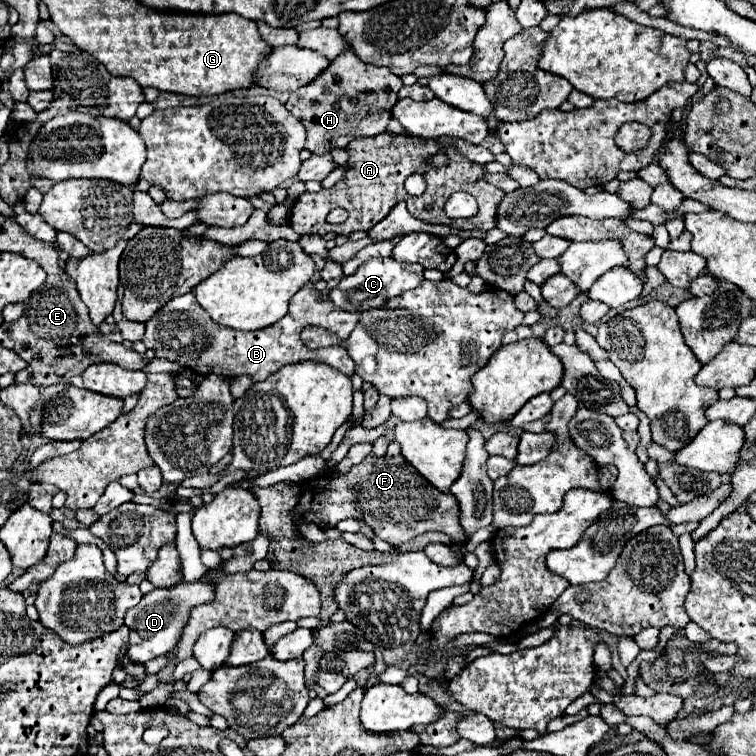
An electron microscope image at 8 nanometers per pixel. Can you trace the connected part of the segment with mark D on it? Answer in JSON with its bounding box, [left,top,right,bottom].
[124,578,216,664]

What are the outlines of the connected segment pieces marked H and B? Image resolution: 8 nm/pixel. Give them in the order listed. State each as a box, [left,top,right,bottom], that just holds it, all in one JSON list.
[[286,50,402,154],[142,282,360,380]]

